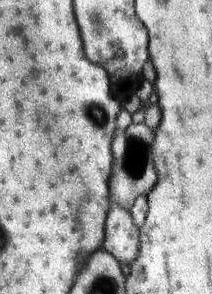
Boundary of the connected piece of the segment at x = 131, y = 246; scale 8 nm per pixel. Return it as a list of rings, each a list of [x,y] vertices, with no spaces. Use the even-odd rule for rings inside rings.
[[[113,204],[107,212],[103,250],[122,265],[135,262],[139,256],[139,228],[135,226],[129,208]]]

